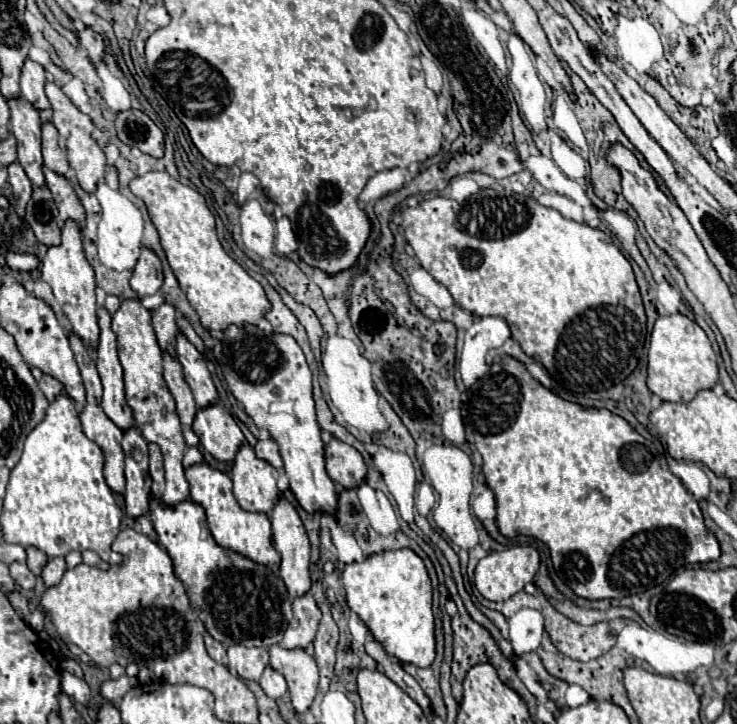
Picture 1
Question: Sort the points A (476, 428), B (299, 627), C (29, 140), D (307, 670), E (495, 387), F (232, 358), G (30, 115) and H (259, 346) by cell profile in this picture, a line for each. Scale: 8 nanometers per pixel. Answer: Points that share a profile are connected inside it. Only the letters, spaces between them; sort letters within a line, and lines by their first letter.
A E
B
C G
D
F H

